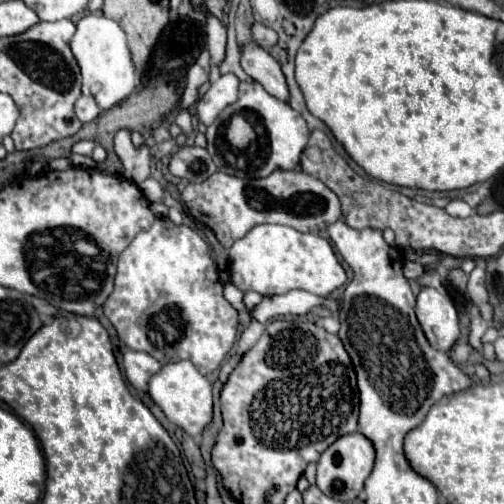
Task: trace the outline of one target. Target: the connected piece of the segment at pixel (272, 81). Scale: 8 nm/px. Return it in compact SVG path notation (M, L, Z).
M255 41L241 47L241 67L247 75L259 81L267 93L275 95L281 101L289 99L289 89L279 63L267 49L257 45Z

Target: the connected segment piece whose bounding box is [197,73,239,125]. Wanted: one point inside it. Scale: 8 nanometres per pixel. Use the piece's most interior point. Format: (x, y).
(223, 92)

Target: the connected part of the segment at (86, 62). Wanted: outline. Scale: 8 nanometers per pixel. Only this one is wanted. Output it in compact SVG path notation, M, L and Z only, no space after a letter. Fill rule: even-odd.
M87 13L77 21L77 31L71 39L71 51L81 67L83 93L95 97L101 109L111 109L123 101L139 83L139 75L131 61L123 29L103 13Z

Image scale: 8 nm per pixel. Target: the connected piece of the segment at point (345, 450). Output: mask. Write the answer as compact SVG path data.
M351 433L351 435L339 437L329 449L325 449L325 453L319 459L317 487L327 497L333 497L337 501L353 501L361 493L363 483L373 469L373 459L375 459L375 449L365 435Z

